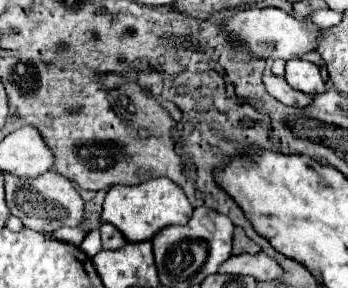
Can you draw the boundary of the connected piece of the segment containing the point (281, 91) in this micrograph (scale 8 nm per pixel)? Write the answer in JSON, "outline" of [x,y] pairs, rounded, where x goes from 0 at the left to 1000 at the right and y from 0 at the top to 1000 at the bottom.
{"outline":[[[761,257],[761,264],[756,264],[756,292],[761,292],[767,319],[784,326],[784,333],[790,333],[807,361],[819,361],[819,368],[882,375],[882,368],[894,368],[894,354],[899,354],[899,333],[865,326],[859,313],[842,313],[842,306],[819,285],[819,271],[796,271],[796,264]]]}

